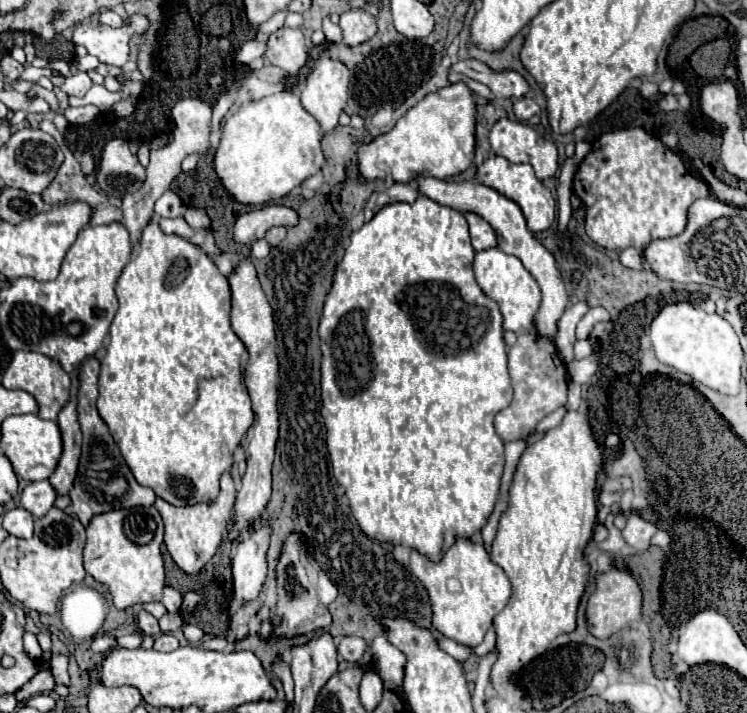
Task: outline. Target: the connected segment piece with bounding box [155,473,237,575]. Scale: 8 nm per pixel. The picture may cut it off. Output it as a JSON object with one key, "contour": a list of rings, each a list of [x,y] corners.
{"contour":[[[223,473],[221,477],[221,491],[215,499],[215,505],[187,505],[187,507],[175,507],[163,499],[155,501],[157,511],[163,517],[165,523],[165,545],[177,567],[189,575],[199,573],[199,569],[205,567],[205,563],[215,555],[217,547],[223,541],[223,531],[227,529],[227,521],[231,519],[233,513],[233,503],[235,503],[235,485],[229,473]]]}

